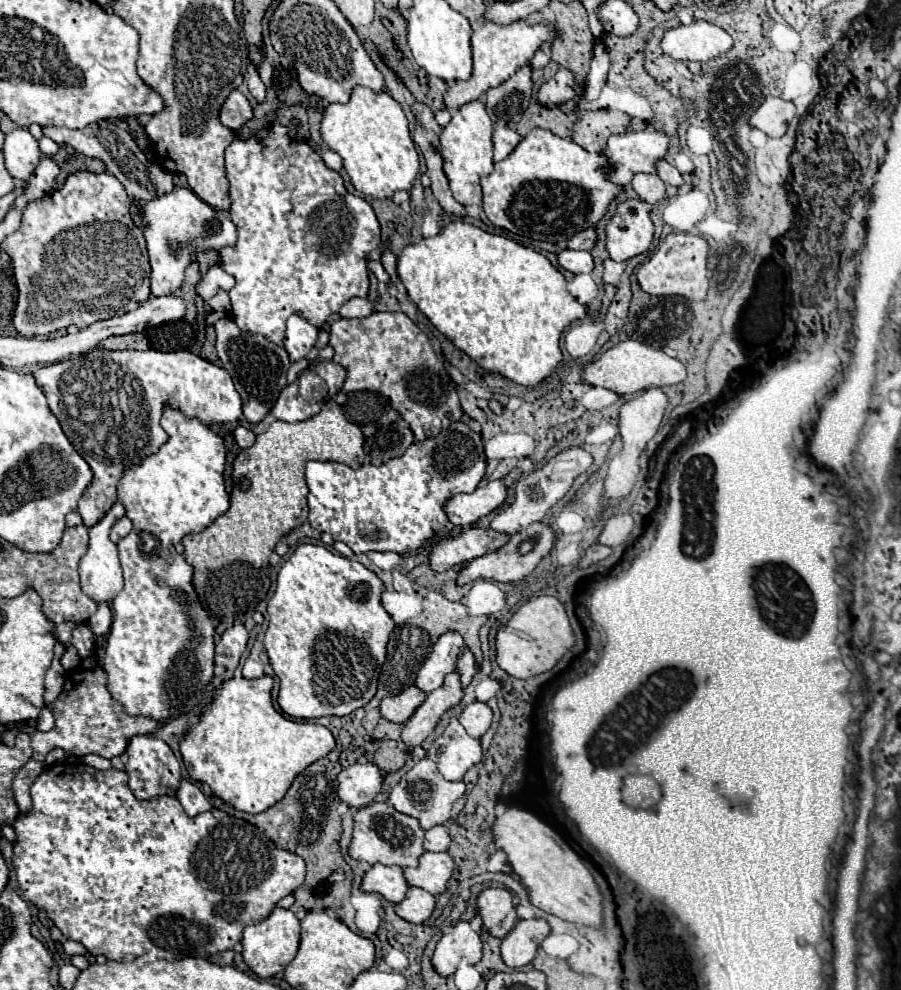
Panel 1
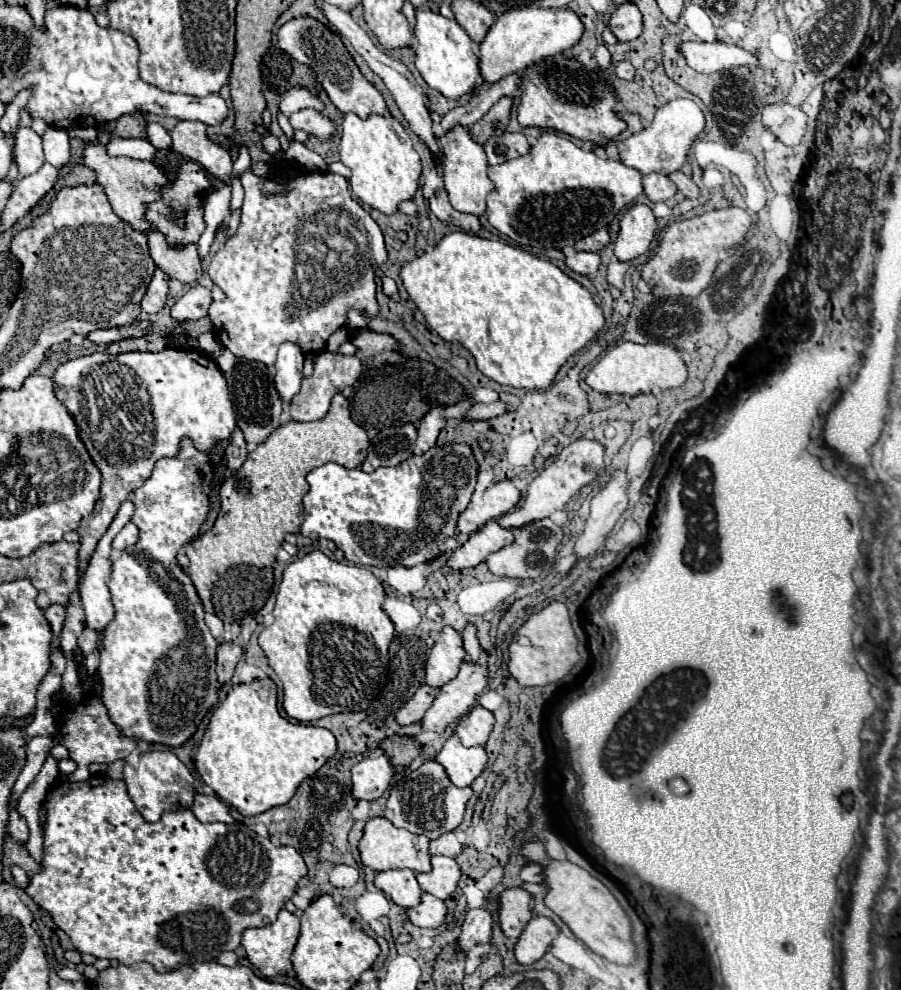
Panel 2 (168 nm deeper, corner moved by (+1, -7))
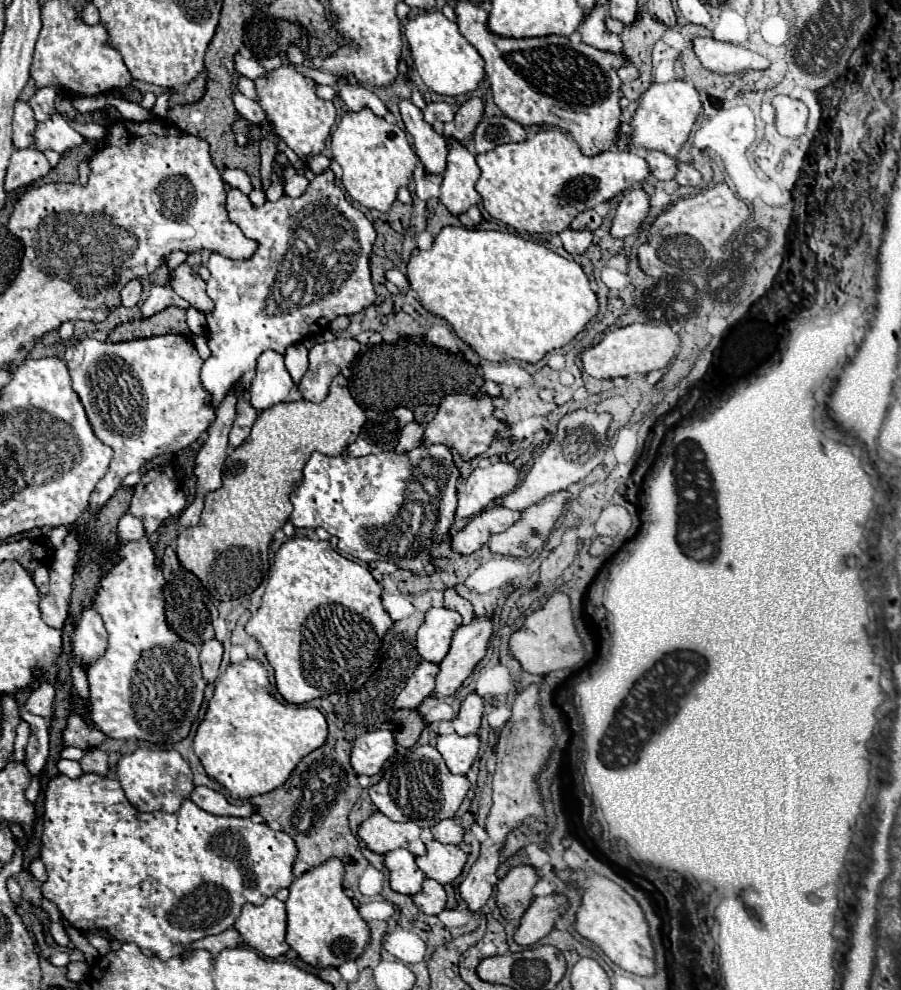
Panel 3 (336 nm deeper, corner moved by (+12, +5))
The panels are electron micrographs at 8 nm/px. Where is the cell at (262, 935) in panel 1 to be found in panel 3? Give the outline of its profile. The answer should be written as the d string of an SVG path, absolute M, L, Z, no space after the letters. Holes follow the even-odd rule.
M268 897L262 905L252 905L252 903L246 903L242 907L242 913L240 917L236 919L234 923L236 931L242 935L244 943L252 949L256 949L258 953L270 957L270 959L276 959L276 957L282 957L284 953L290 951L290 945L284 941L284 935L286 935L286 907L282 901L278 901L276 897Z

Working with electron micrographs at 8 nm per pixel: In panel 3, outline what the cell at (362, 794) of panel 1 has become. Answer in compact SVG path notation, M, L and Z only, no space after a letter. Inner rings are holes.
M390 729L366 733L354 741L352 767L358 775L376 775L388 757L396 751L396 741Z

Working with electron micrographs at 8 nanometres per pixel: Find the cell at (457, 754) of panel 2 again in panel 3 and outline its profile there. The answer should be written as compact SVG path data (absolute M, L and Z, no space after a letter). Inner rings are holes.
M450 733L450 735L438 737L436 749L442 753L442 757L452 773L466 775L478 755L480 741L476 735L460 737L458 733Z

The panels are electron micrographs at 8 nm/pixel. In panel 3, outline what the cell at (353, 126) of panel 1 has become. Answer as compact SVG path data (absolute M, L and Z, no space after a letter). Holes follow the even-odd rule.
M370 109L358 113L348 111L340 119L336 131L332 133L332 155L344 169L342 183L348 195L356 203L376 211L388 211L392 207L396 191L408 185L418 161L406 133L398 125L376 117Z

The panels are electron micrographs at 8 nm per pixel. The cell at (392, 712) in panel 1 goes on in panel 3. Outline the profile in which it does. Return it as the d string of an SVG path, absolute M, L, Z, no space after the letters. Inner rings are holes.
M420 663L416 667L414 675L408 679L406 687L396 697L394 707L396 709L416 709L426 697L432 695L434 685L436 685L436 681L434 681L436 673L438 673L436 663Z

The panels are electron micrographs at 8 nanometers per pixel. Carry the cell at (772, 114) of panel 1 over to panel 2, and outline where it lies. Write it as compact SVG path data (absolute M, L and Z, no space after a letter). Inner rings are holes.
M775 103L775 105L765 107L763 125L783 145L797 145L805 133L807 115L799 107L793 107L787 103Z

